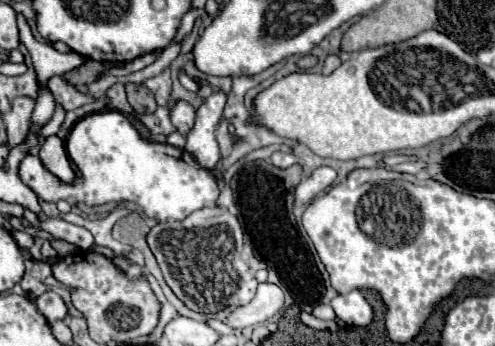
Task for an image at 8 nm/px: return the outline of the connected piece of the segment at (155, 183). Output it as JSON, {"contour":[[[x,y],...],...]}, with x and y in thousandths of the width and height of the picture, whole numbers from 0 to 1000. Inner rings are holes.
{"contour":[[[206,321],[162,344],[133,402],[133,442],[154,483],[154,523],[145,535],[129,535],[65,448],[53,448],[40,471],[40,517],[89,581],[113,587],[129,575],[141,592],[263,581],[279,592],[291,621],[323,639],[372,633],[428,592],[444,558],[432,506],[408,488],[380,436],[283,402],[279,379],[242,321]]]}

